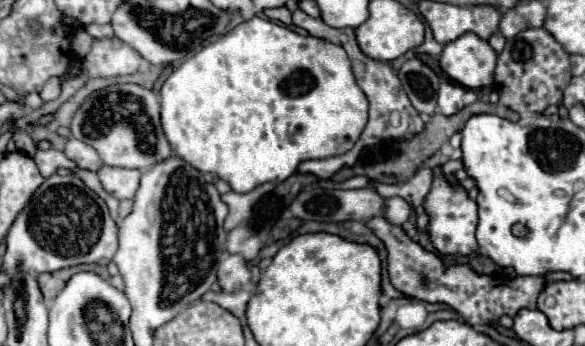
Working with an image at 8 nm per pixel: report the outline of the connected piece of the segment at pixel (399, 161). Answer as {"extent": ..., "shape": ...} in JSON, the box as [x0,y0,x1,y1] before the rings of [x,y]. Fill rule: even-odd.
{"extent":[332,101,520,183],"shape":[[[476,101],[472,105],[466,105],[464,109],[460,109],[460,113],[452,115],[452,117],[444,117],[440,113],[434,113],[430,117],[430,121],[426,123],[426,129],[418,135],[414,135],[412,139],[400,139],[400,141],[382,141],[380,145],[376,147],[370,147],[366,151],[362,151],[360,159],[356,165],[352,167],[344,167],[340,169],[332,179],[334,181],[344,181],[344,179],[350,179],[354,175],[364,175],[368,179],[374,179],[374,181],[380,181],[380,183],[406,183],[412,179],[412,175],[422,167],[422,163],[432,157],[440,147],[442,143],[446,143],[454,133],[462,131],[464,123],[472,117],[472,115],[478,115],[478,113],[494,113],[498,117],[504,117],[504,119],[510,119],[510,121],[518,121],[520,115],[514,113],[512,109],[504,107],[504,105],[492,105],[492,103],[484,103],[484,101]]]}

